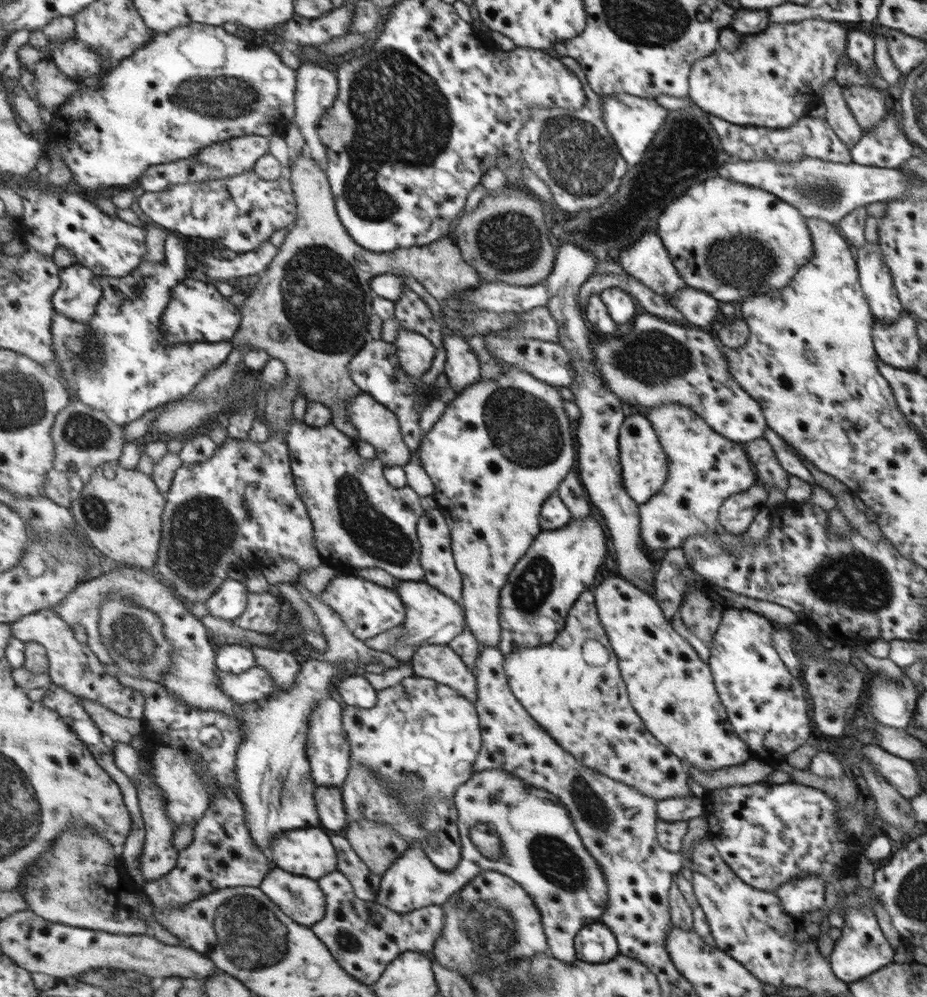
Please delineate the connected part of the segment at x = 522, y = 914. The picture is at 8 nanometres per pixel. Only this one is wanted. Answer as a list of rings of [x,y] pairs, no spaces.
[[[481,870],[476,879],[442,906],[448,919],[434,956],[437,962],[466,978],[480,970],[481,950],[498,963],[545,954],[547,942],[541,912],[533,898],[505,873]]]

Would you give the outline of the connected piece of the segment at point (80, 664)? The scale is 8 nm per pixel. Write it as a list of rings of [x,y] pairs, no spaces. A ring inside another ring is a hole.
[[[45,609],[32,615],[21,617],[16,623],[12,623],[15,637],[19,637],[24,643],[35,641],[43,643],[48,650],[50,658],[49,673],[52,683],[67,689],[75,696],[82,696],[89,700],[99,702],[105,708],[113,710],[115,714],[126,718],[143,719],[145,700],[137,690],[127,688],[119,683],[117,677],[106,672],[100,658],[91,650],[90,645],[77,640],[72,626],[53,609]]]

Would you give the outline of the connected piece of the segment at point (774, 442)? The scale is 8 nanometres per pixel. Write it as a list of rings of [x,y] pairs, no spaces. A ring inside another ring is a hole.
[[[768,429],[761,438],[769,442],[769,446],[773,449],[775,459],[788,476],[792,475],[807,484],[814,484],[813,478],[811,477],[812,470],[808,466],[802,465],[801,458],[778,435]]]

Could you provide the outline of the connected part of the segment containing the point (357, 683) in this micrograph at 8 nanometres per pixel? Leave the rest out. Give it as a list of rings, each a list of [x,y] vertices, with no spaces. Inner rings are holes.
[[[363,675],[345,677],[336,688],[343,702],[349,706],[371,709],[378,703],[378,691]]]

